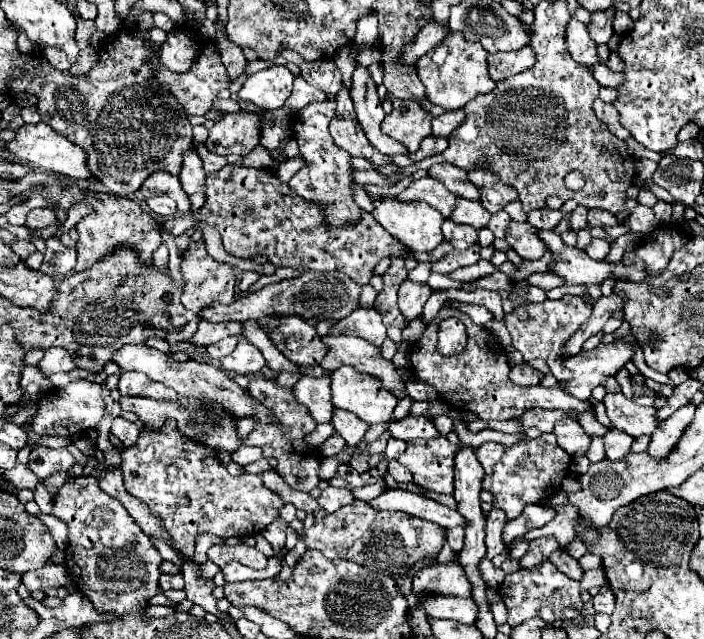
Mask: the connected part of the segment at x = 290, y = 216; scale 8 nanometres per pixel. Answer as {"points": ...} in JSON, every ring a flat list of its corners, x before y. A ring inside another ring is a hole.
{"points":[[226,165,220,171,206,175,206,205,196,219,212,225,222,235,222,243,230,255,244,259,266,255,276,267,290,267,300,273,308,269,338,269,360,285,370,281,372,269,382,257,406,257,402,243,384,231,372,213,364,213,356,227,330,227,312,209,318,207,316,203,300,199,290,191,288,183,282,183,272,173,272,169]]}

